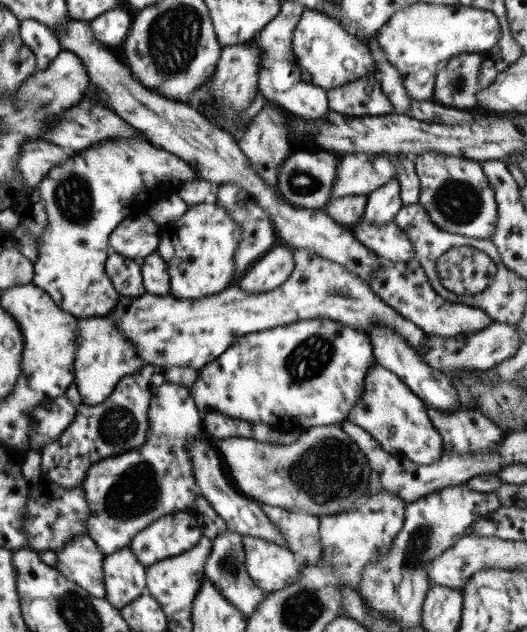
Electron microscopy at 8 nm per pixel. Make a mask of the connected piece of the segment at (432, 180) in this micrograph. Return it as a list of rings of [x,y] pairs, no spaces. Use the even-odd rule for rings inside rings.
[[[432,150],[420,152],[414,160],[414,168],[420,181],[419,203],[426,209],[432,222],[436,223],[442,230],[452,234],[464,235],[470,238],[490,239],[496,230],[498,206],[495,199],[494,189],[482,168],[482,163],[464,156],[438,157]]]

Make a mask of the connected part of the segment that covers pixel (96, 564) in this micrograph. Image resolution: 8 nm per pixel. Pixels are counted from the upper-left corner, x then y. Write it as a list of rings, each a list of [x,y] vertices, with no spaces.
[[[89,535],[74,536],[56,552],[56,568],[67,580],[87,590],[92,597],[105,598],[104,553]]]

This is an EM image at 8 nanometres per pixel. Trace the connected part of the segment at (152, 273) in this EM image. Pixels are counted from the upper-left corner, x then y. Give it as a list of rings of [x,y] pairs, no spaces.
[[[156,250],[140,262],[143,285],[147,292],[156,296],[170,294],[168,265],[160,253]]]

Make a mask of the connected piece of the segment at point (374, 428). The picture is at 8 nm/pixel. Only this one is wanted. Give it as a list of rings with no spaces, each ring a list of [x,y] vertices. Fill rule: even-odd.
[[[377,363],[364,378],[364,394],[348,414],[347,420],[361,426],[392,456],[408,457],[420,465],[436,462],[443,452],[443,439],[430,421],[427,406],[399,380],[396,374]]]

